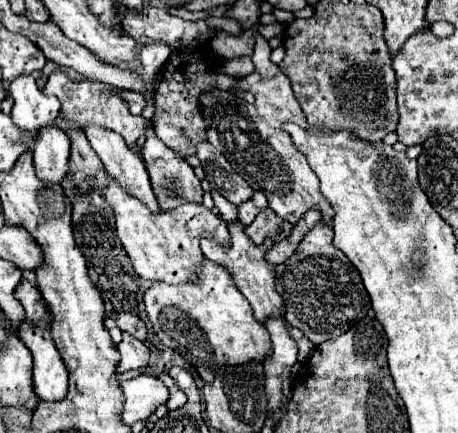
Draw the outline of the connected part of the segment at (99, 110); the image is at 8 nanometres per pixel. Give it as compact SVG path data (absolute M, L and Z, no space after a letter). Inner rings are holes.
M57 68L49 76L43 92L57 96L59 102L61 102L63 116L69 118L69 120L73 120L77 126L83 128L85 122L93 122L97 126L105 126L109 130L115 130L115 132L119 132L125 138L125 142L129 142L129 148L133 148L133 144L137 142L137 138L147 132L149 120L143 118L143 116L133 116L129 112L129 104L121 98L121 90L113 88L111 84L95 82L95 80L85 78L85 76L83 76L83 80L71 80L69 74L65 72L65 68Z

